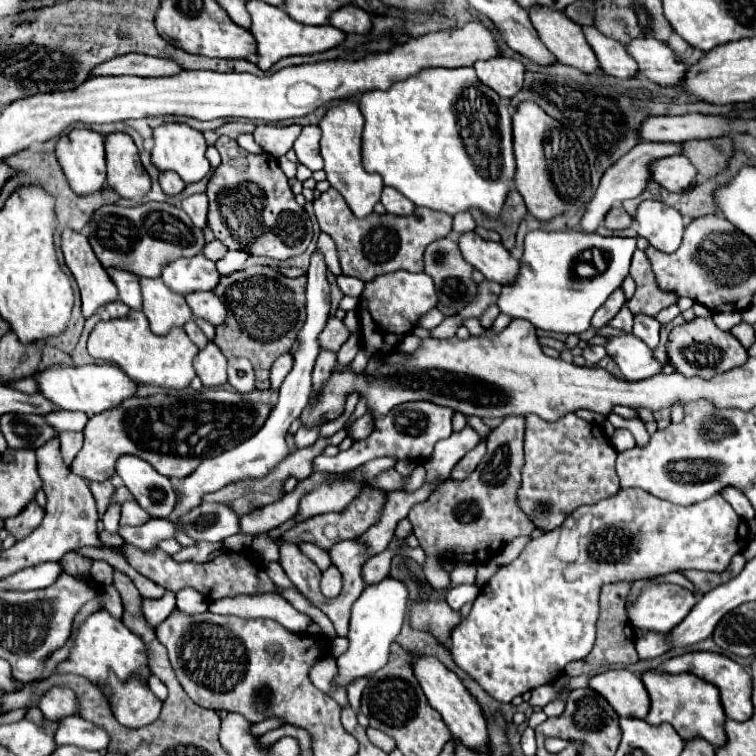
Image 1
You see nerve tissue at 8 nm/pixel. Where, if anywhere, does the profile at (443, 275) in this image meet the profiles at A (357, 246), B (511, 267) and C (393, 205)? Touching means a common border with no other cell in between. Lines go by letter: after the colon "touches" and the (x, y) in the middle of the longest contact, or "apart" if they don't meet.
A: touches (426, 247)
B: touches (462, 254)
C: apart

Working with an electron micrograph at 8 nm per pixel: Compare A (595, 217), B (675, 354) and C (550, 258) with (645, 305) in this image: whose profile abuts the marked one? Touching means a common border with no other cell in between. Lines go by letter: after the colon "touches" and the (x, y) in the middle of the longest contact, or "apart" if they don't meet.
A: apart
B: apart
C: touches (631, 260)

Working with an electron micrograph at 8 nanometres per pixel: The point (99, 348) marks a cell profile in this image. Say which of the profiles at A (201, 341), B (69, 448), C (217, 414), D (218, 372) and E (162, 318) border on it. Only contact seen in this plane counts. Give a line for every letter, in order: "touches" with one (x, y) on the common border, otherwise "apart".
A: touches (190, 338)
B: apart
C: touches (177, 389)
D: touches (192, 362)
E: touches (152, 330)

